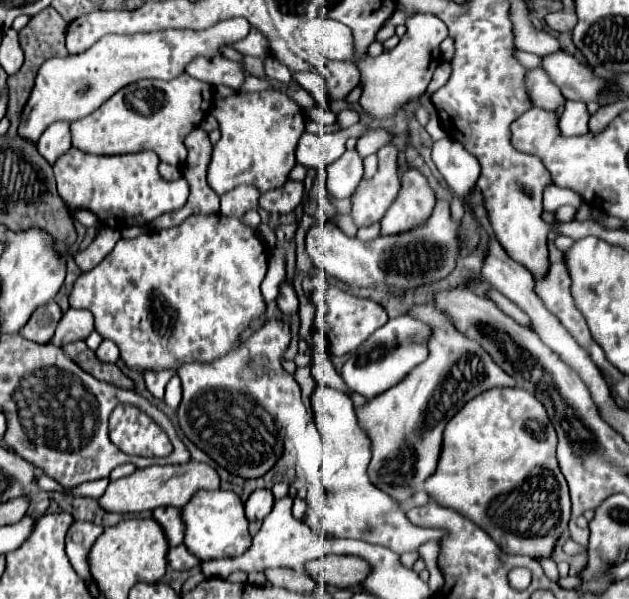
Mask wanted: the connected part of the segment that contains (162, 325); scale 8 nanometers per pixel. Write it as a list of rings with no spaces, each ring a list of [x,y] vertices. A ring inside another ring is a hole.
[[[211,214],[211,216],[189,216],[183,224],[169,228],[169,230],[161,230],[161,232],[149,232],[149,234],[141,234],[133,240],[125,240],[121,238],[117,242],[117,246],[103,258],[103,262],[99,266],[95,266],[89,272],[83,272],[69,296],[69,304],[73,308],[87,308],[93,312],[95,316],[95,330],[117,344],[119,352],[121,352],[121,360],[125,362],[127,368],[135,370],[135,372],[147,372],[147,370],[177,370],[181,364],[189,364],[189,362],[213,362],[221,356],[225,356],[227,352],[231,352],[237,344],[241,334],[249,328],[249,324],[257,318],[261,318],[267,310],[267,304],[261,296],[261,282],[265,278],[267,272],[267,250],[257,234],[257,230],[245,226],[241,220],[237,218],[229,218],[223,214]]]

